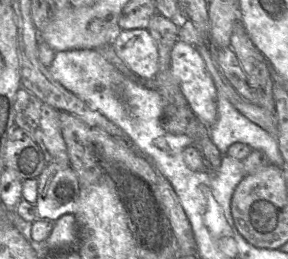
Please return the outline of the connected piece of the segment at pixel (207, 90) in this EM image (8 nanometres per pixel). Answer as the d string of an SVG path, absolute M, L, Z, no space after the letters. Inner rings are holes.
M179 39L171 52L171 70L194 113L210 127L217 119L218 90L197 48Z

